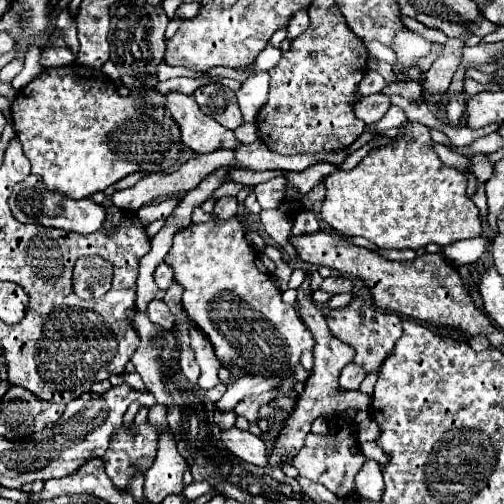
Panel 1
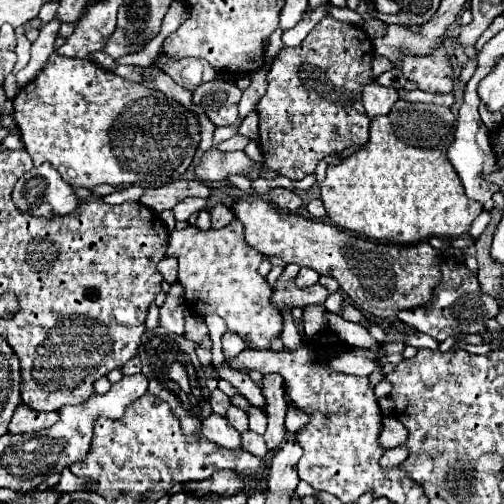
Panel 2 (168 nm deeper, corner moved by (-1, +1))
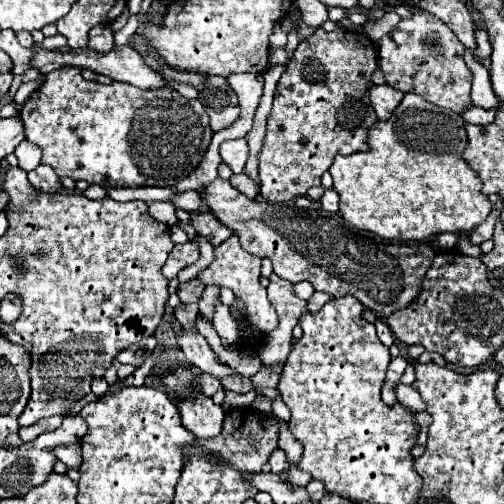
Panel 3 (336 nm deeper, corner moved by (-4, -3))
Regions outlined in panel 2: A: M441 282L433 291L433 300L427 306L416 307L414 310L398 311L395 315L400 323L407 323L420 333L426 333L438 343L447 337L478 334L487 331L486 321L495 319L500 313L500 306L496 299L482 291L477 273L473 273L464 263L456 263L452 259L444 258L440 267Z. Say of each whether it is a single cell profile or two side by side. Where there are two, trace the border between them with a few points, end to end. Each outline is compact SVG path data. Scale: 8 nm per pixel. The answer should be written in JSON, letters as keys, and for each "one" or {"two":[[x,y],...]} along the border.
{"A":"one"}

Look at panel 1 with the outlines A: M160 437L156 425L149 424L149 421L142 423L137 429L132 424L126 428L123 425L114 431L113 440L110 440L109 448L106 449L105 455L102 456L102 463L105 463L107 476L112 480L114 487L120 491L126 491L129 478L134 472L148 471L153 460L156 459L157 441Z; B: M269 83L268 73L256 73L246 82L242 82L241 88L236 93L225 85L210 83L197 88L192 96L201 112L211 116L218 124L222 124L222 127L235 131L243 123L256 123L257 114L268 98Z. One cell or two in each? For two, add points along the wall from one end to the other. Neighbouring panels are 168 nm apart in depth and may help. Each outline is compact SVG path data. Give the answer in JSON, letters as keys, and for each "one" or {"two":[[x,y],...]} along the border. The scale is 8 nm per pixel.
{"A":"one","B":{"two":[[236,93],[239,111],[244,122]]}}

